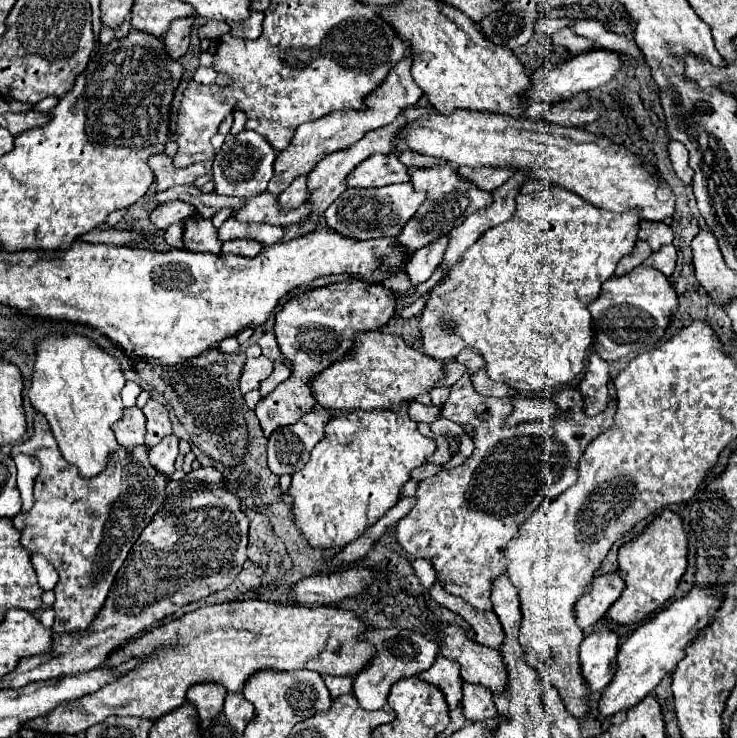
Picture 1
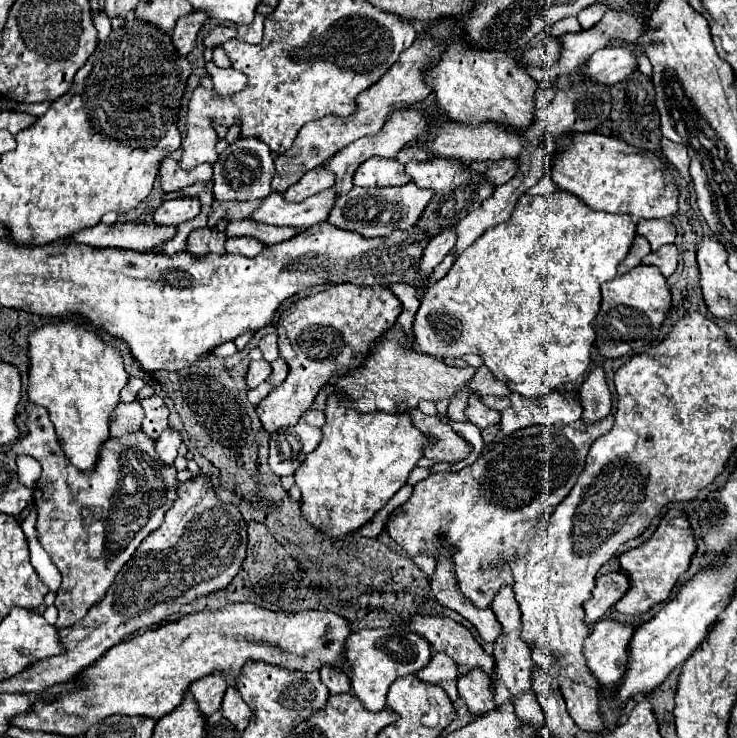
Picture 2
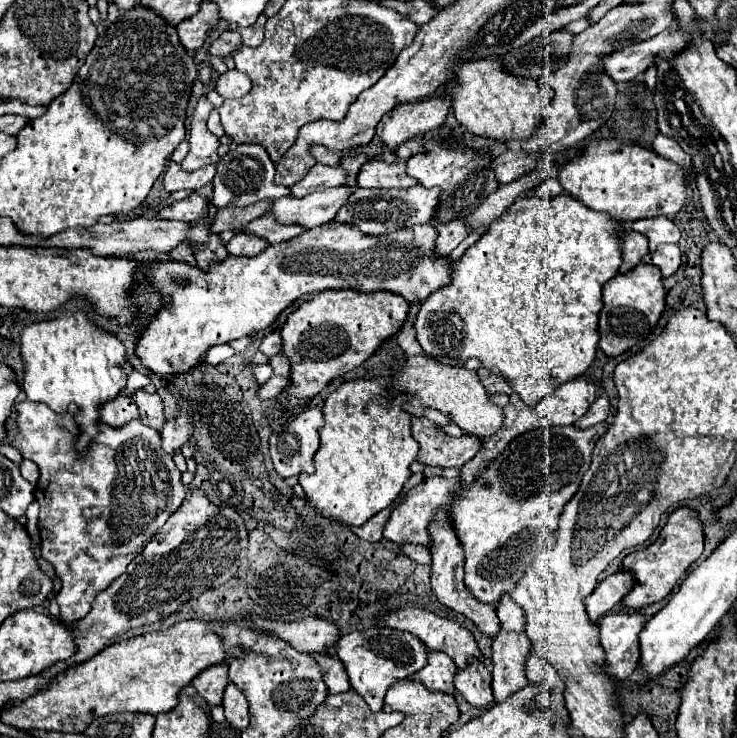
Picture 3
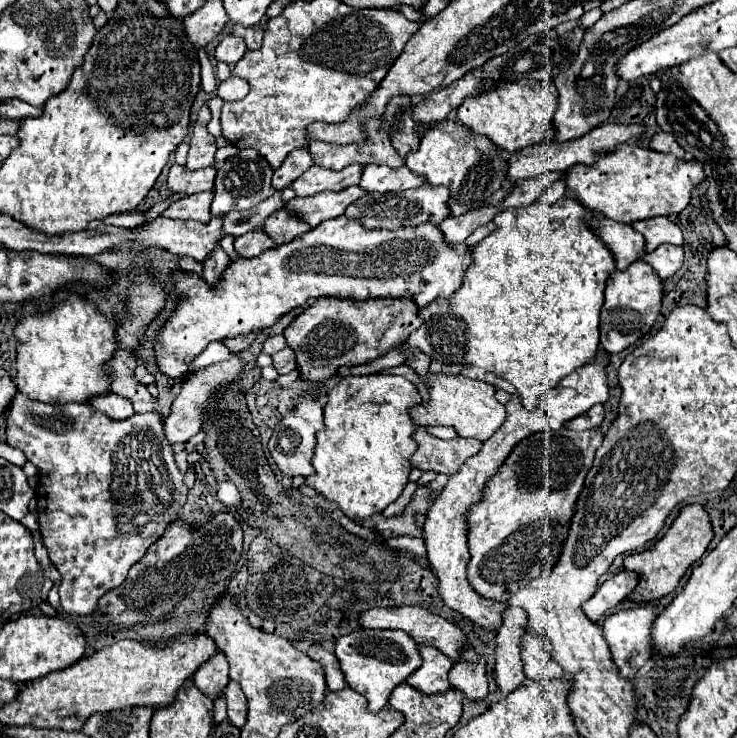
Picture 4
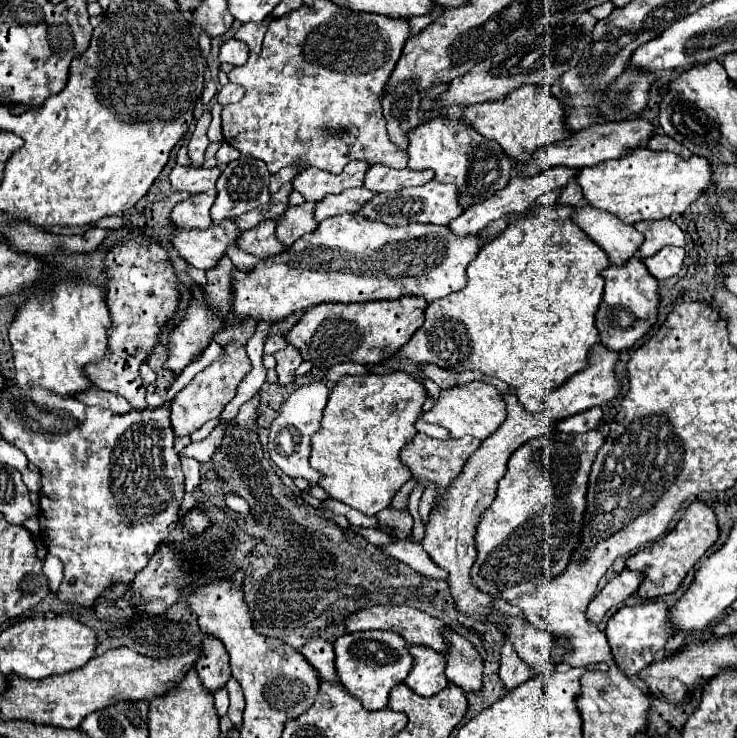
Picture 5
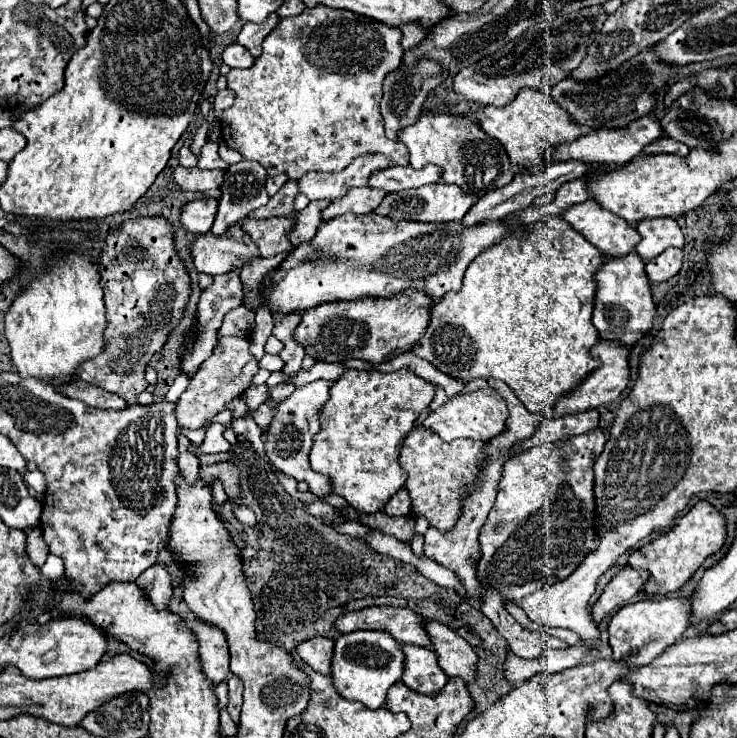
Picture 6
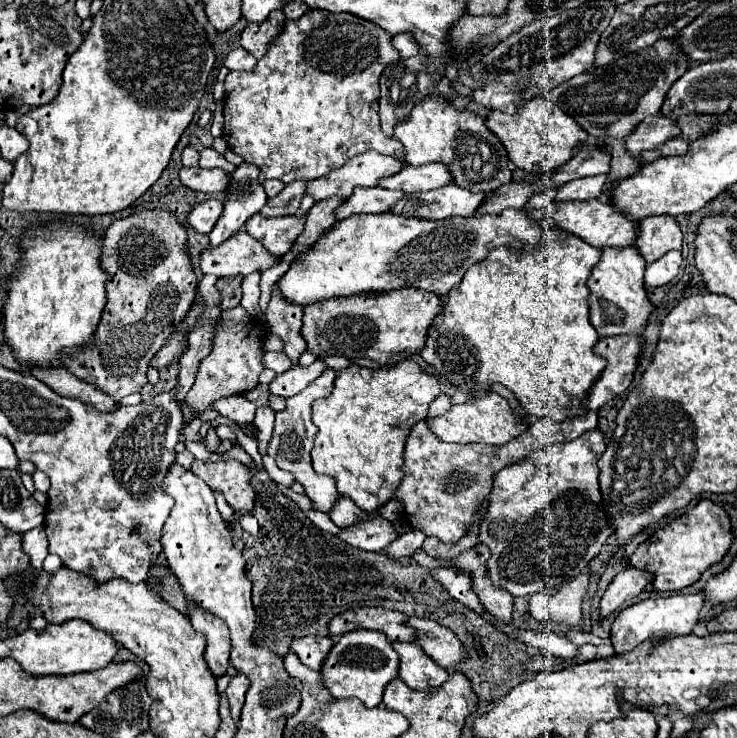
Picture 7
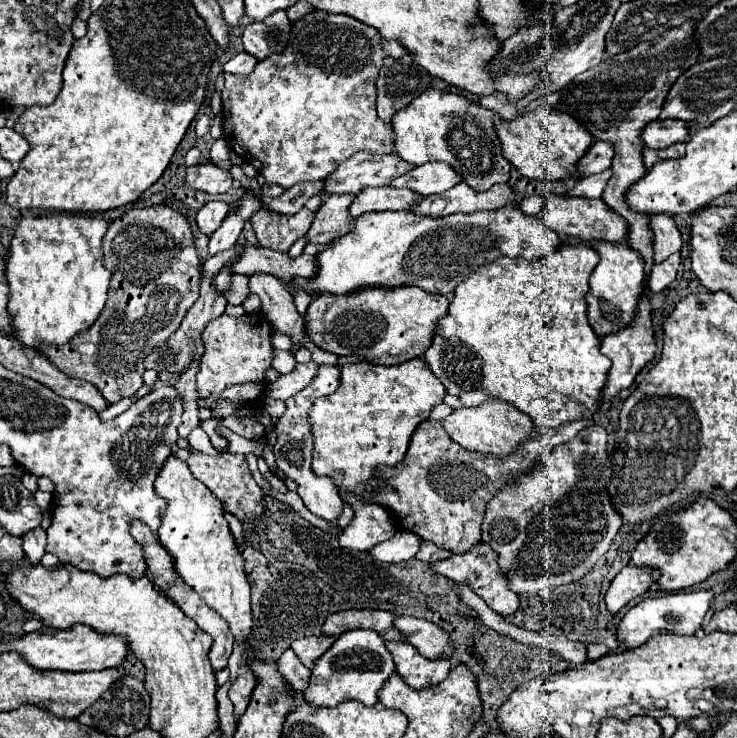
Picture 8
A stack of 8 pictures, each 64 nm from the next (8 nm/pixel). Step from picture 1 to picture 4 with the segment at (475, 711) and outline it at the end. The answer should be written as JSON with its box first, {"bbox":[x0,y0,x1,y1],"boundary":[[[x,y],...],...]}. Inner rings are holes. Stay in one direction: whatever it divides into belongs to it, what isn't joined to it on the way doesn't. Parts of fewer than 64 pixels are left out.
{"bbox":[448,646,490,700],"boundary":[[[470,646],[464,648],[460,662],[452,666],[448,678],[452,688],[460,690],[468,700],[484,700],[490,694],[486,662]]]}

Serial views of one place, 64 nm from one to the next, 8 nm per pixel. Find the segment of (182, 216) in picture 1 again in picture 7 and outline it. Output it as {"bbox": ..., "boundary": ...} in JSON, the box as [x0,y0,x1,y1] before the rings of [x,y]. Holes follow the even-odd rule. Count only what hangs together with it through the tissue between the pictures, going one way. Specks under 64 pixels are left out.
{"bbox":[188,200,222,234],"boundary":[[[206,200],[206,202],[200,202],[196,204],[190,212],[188,212],[188,224],[196,230],[196,232],[202,232],[202,234],[208,234],[216,220],[220,218],[220,212],[222,212],[222,202],[220,200]]]}

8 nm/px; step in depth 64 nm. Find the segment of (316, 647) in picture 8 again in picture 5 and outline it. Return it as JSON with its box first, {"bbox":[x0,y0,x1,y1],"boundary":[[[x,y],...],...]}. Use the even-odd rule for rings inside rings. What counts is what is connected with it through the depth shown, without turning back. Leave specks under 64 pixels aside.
{"bbox":[300,638,340,684],"boundary":[[[322,638],[310,640],[300,652],[320,672],[324,680],[330,680],[332,684],[340,684],[336,676],[336,666],[334,666],[334,646],[330,642]]]}

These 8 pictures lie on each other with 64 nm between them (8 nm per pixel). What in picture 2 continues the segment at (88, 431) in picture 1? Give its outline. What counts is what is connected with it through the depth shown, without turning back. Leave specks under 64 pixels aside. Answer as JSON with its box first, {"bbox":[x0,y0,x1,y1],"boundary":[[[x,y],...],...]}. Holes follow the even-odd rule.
{"bbox":[28,322,128,470],"boundary":[[[72,322],[62,324],[46,324],[30,334],[30,380],[28,380],[28,398],[32,404],[48,410],[50,420],[56,428],[60,446],[68,460],[80,468],[90,470],[96,468],[96,460],[100,458],[100,448],[110,438],[110,420],[116,404],[120,404],[120,390],[128,382],[128,374],[124,370],[120,352],[98,338],[94,332],[74,326]]]}

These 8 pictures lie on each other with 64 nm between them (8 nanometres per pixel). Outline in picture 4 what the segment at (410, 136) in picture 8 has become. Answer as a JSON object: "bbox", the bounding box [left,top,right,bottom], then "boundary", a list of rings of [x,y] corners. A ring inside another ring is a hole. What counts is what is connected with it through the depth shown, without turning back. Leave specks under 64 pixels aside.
{"bbox":[406,120,506,216],"boundary":[[[442,120],[434,128],[430,128],[422,140],[418,152],[410,152],[406,156],[406,166],[410,172],[424,176],[426,184],[432,186],[450,186],[452,192],[448,206],[450,206],[450,216],[460,216],[470,210],[476,210],[484,204],[484,200],[496,192],[502,182],[506,182],[506,160],[498,154],[496,146],[478,134],[472,134],[466,126],[452,122],[452,120]]]}

